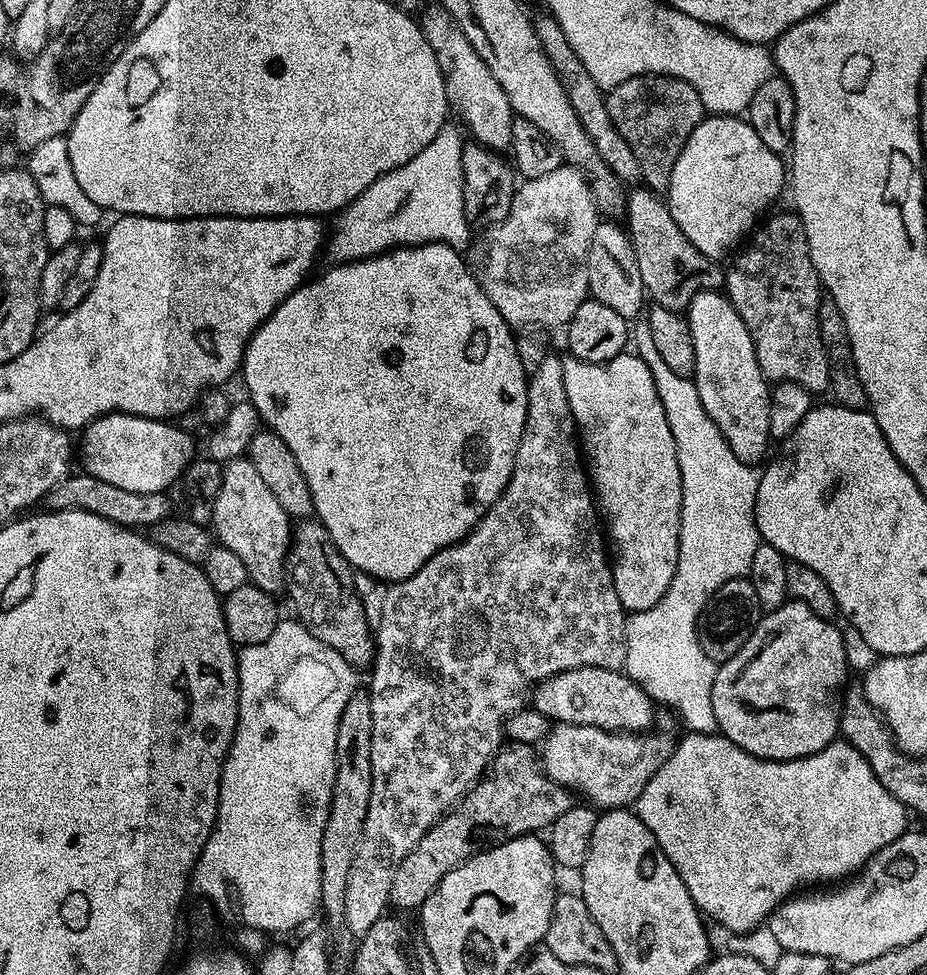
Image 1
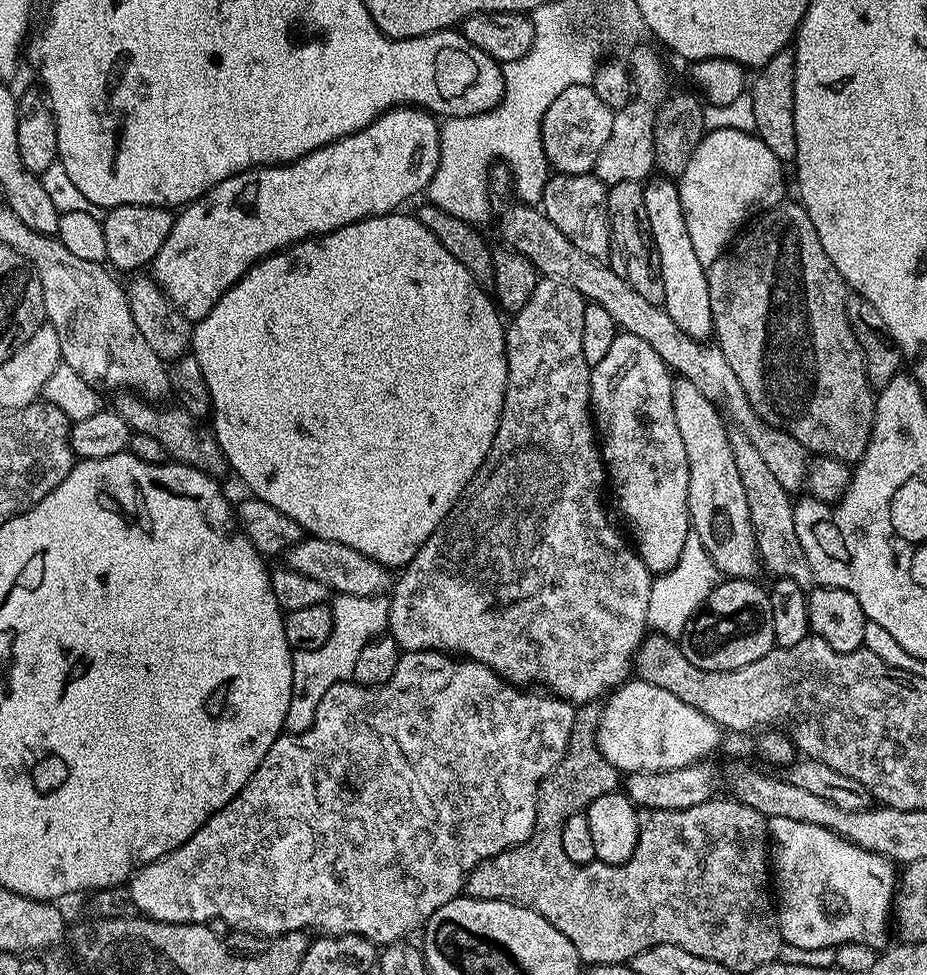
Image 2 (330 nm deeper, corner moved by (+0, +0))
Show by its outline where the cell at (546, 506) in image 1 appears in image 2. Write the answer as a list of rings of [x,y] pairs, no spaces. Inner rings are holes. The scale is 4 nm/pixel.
[[[540,278],[534,286],[534,294],[530,294],[530,302],[526,302],[526,306],[522,306],[522,310],[518,310],[511,317],[512,324],[510,320],[504,338],[504,349],[508,359],[508,385],[490,454],[486,454],[476,476],[465,488],[448,517],[436,527],[434,534],[430,534],[430,538],[420,547],[418,554],[414,554],[412,561],[404,565],[399,573],[390,592],[386,629],[387,635],[393,636],[398,647],[404,652],[455,654],[457,657],[493,668],[510,684],[540,685],[551,695],[576,706],[599,701],[605,694],[611,693],[629,679],[634,668],[636,651],[640,649],[648,628],[650,590],[654,579],[653,573],[648,571],[635,547],[616,533],[616,528],[608,521],[608,512],[604,509],[606,469],[598,436],[590,419],[592,368],[586,362],[586,358],[582,358],[582,314],[585,303],[584,297],[578,290],[574,290],[574,286],[561,280]]]

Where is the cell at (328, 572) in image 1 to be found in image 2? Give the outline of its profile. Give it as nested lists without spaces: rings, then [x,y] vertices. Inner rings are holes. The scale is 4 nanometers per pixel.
[[[127,390],[121,391],[117,396],[120,397],[114,404],[114,411],[128,423],[129,429],[133,433],[150,434],[150,438],[155,438],[162,446],[162,450],[166,450],[168,457],[175,463],[189,464],[213,478],[220,478],[223,472],[229,471],[228,459],[222,454],[215,436],[205,425],[204,428],[200,425],[203,423],[197,417],[191,416],[179,406],[156,408],[160,406],[153,406],[145,397],[137,396]]]

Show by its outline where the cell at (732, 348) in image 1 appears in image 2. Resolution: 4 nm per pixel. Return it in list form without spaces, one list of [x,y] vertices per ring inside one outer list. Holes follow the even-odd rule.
[[[652,178],[644,184],[646,194],[646,214],[650,214],[650,230],[658,250],[658,262],[662,270],[662,286],[664,287],[663,308],[674,318],[678,328],[684,334],[690,334],[695,340],[704,340],[713,335],[712,311],[710,310],[710,290],[708,289],[708,273],[694,255],[694,245],[690,242],[690,234],[686,234],[686,218],[682,214],[680,189],[672,178]]]

